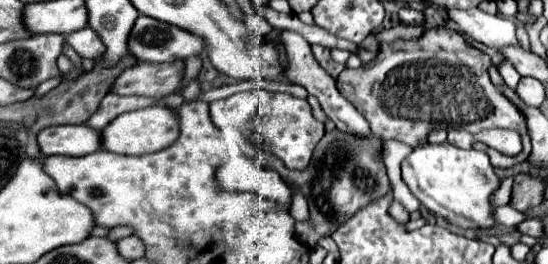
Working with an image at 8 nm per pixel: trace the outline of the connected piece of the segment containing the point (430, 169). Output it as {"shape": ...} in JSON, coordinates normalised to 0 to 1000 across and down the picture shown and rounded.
{"shape":[[[776,542],[757,557],[754,580],[732,617],[735,686],[750,716],[750,731],[765,754],[772,784],[779,784],[790,814],[812,830],[816,845],[845,867],[896,867],[907,852],[896,777],[896,731],[911,716],[914,678],[903,663],[892,595],[878,572],[845,572],[827,557],[823,542],[790,549]]]}

